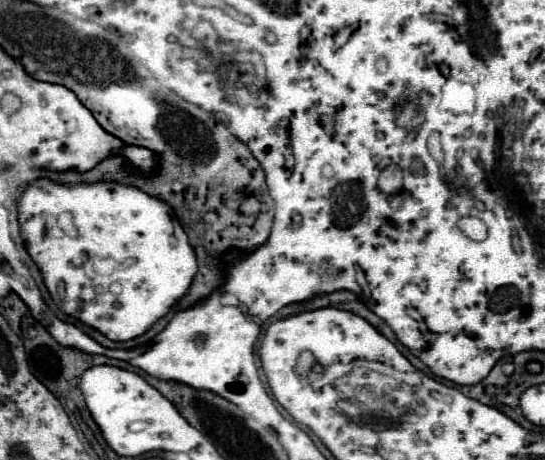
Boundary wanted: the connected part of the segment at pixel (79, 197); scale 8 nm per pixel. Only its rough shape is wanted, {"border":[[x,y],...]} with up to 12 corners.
{"border":[[43,177],[27,253],[65,315],[143,335],[189,291],[169,203]]}

